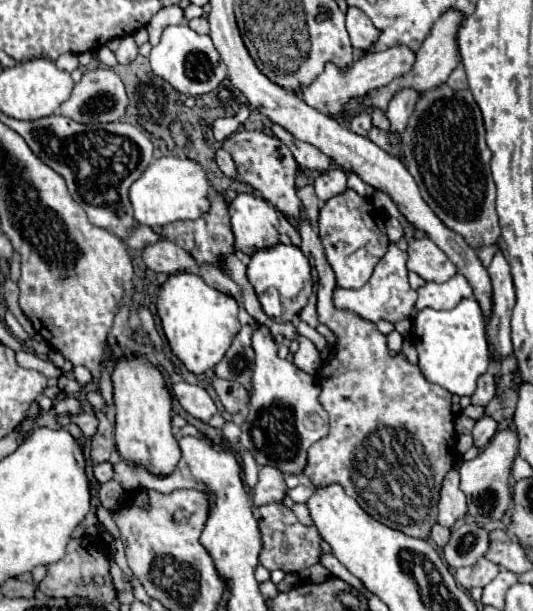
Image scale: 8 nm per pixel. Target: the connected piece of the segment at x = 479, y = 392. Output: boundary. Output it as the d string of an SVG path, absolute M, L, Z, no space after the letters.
M488 371L488 373L484 373L484 375L478 379L478 389L476 389L476 393L472 395L472 405L486 407L486 403L494 397L494 391L496 391L494 373Z

